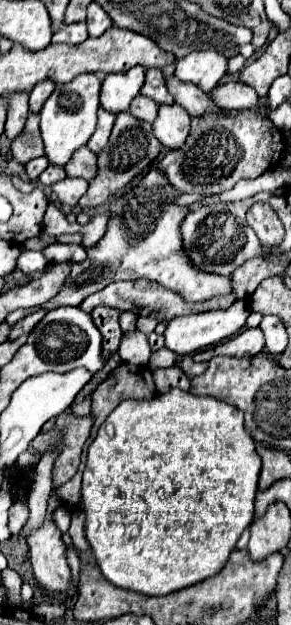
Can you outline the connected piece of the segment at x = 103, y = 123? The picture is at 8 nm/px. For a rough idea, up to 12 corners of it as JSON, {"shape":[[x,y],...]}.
{"shape":[[99,110],[99,122],[87,148],[99,154],[115,122],[115,114]]}

